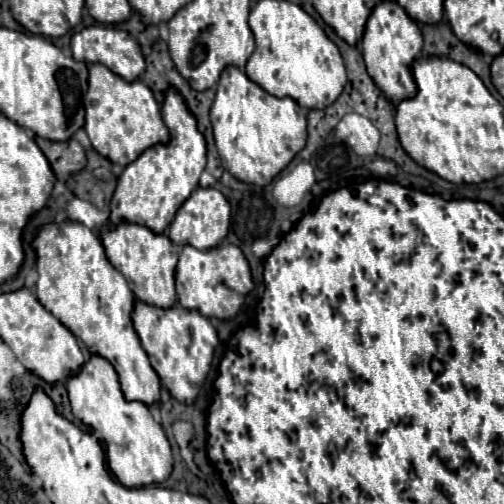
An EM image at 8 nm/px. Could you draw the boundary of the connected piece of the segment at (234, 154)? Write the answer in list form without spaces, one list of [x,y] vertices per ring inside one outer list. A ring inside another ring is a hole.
[[[229,66],[221,72],[211,124],[221,164],[229,174],[245,184],[269,184],[305,148],[307,118],[291,98],[277,98],[251,82],[239,68]]]

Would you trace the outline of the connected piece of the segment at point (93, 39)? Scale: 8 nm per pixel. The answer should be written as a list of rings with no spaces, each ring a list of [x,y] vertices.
[[[113,26],[83,28],[81,32],[77,32],[71,38],[71,50],[73,50],[73,58],[77,58],[77,62],[87,62],[87,64],[101,62],[103,66],[109,66],[109,70],[113,70],[115,74],[119,74],[127,82],[137,80],[145,72],[145,60],[143,60],[139,44],[131,38],[129,32],[113,28]]]

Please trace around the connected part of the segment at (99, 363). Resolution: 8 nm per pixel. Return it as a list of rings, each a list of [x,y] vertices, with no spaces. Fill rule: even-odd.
[[[91,356],[89,362],[81,368],[81,372],[77,376],[69,378],[67,392],[69,392],[69,402],[71,402],[71,410],[73,410],[75,418],[99,434],[98,437],[97,434],[91,432],[101,441],[103,454],[105,454],[105,466],[111,470],[113,478],[129,488],[161,486],[161,482],[165,482],[169,478],[169,474],[173,470],[173,454],[171,454],[171,446],[167,442],[163,428],[153,420],[153,416],[145,404],[125,400],[125,396],[119,388],[117,372],[105,358]]]

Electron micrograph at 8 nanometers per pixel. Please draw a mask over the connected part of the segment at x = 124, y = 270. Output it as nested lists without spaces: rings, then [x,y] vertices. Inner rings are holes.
[[[119,224],[115,228],[105,226],[99,236],[107,260],[125,276],[137,300],[157,308],[175,306],[177,292],[173,290],[173,270],[177,266],[177,252],[165,234],[155,234],[153,230],[139,224]]]

